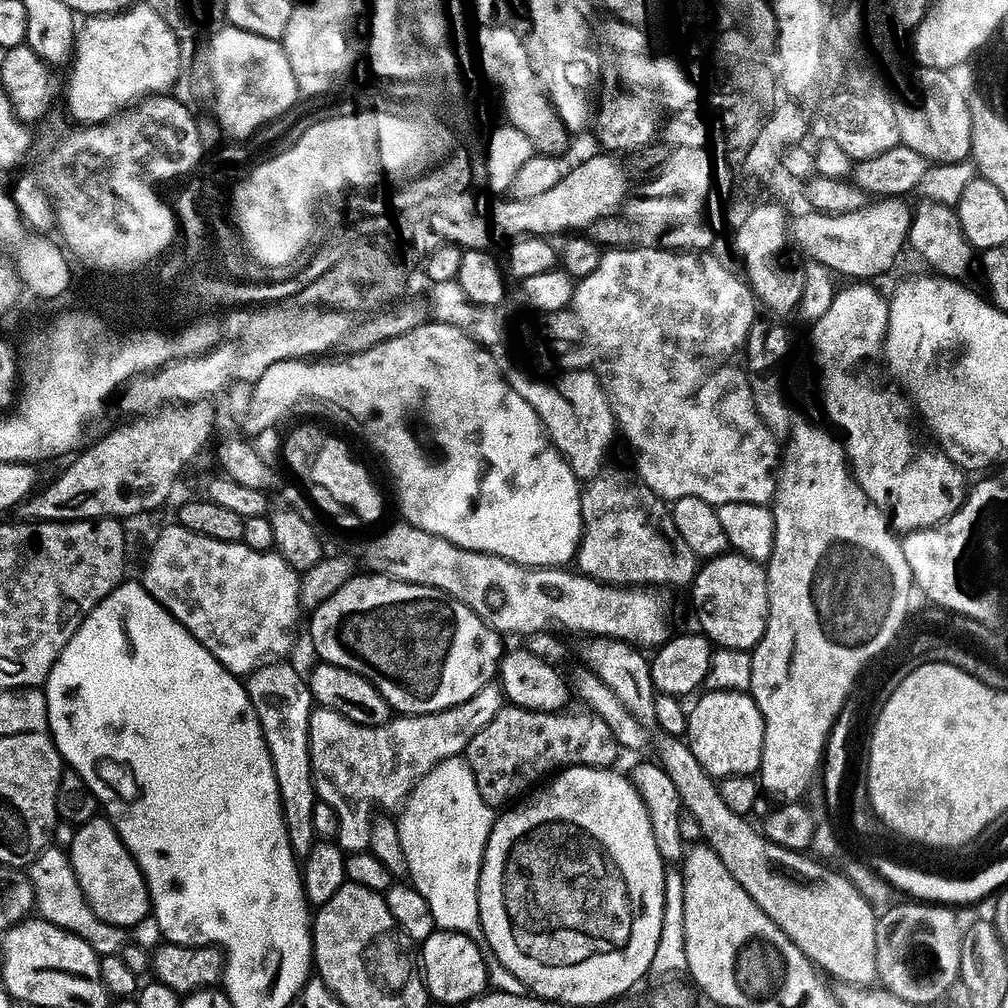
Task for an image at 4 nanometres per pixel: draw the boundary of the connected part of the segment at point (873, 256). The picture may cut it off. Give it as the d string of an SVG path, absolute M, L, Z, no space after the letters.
M887 199L869 205L853 215L830 216L812 212L804 231L799 231L798 246L807 259L816 260L847 279L868 282L892 270L903 258L913 239L915 215L911 205L899 199Z

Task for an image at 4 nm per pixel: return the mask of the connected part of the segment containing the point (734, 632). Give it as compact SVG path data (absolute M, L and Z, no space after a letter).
M725 554L707 561L691 585L692 604L700 619L699 631L717 649L729 648L751 653L762 642L770 614L768 569L739 554Z

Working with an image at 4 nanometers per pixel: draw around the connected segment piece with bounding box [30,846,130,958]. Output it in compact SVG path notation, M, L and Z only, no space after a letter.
M55 846L45 848L44 853L32 863L30 875L36 895L36 912L41 919L82 938L101 958L119 956L125 951L124 947L129 947L130 936L125 929L107 924L106 921L98 918L98 914L94 914L90 902L74 874L72 857L65 849Z

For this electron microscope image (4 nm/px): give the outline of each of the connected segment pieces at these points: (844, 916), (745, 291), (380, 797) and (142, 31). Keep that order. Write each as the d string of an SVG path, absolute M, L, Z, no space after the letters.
M665 732L659 733L659 735L660 736L657 742L655 739L654 748L656 744L656 750L659 756L657 759L660 766L664 768L670 778L673 779L674 786L678 787L678 794L683 800L685 811L690 811L694 814L694 817L696 817L696 820L700 823L703 841L705 843L708 842L709 844L707 845L711 848L711 851L718 854L719 858L722 859L722 864L726 866L726 870L730 871L730 874L734 876L735 881L738 882L738 884L742 886L748 894L750 894L755 904L767 914L767 917L770 918L770 920L783 931L784 936L790 938L790 940L794 942L804 954L806 954L808 960L811 960L811 962L815 964L823 973L826 973L829 977L834 976L837 979L836 981L839 983L861 987L873 987L879 981L879 976L877 974L877 926L879 924L879 917L875 906L869 902L862 893L860 893L858 888L856 888L856 886L849 880L845 873L842 873L841 871L840 873L834 872L828 867L816 862L814 859L808 858L810 856L805 853L794 852L776 845L775 843L769 841L769 839L759 829L757 831L749 823L751 821L747 817L742 817L732 812L721 796L719 785L715 782L715 779L709 775L705 768L701 766L701 763L698 762L698 758L694 757L694 754L690 750L688 744L683 739L670 736Z
M660 246L605 251L602 266L598 266L598 270L590 274L590 278L577 283L571 307L582 322L588 339L596 347L597 353L603 359L604 356L608 359L608 372L612 375L608 384L606 380L608 403L616 415L616 428L624 431L624 436L628 439L633 454L636 455L635 471L644 485L654 490L654 494L665 502L675 502L682 498L702 498L702 502L719 506L749 504L751 500L763 500L768 506L776 498L778 473L782 467L782 448L762 421L756 424L756 417L759 416L758 406L752 408L755 404L755 394L748 396L748 387L752 384L749 380L746 353L752 327L758 322L756 316L758 304L750 295L750 289L741 277L739 280L718 257L708 255L712 254L697 254L691 250L665 250Z
M499 683L487 684L470 702L462 702L450 710L435 712L429 716L400 716L393 718L386 726L367 728L358 726L342 714L334 714L330 710L317 707L312 713L310 722L310 758L312 759L312 773L314 774L314 786L319 802L326 803L334 810L340 823L338 843L345 853L367 853L369 851L372 834L370 831L370 817L372 808L380 808L385 813L392 814L403 809L411 794L430 770L437 768L442 762L446 762L455 756L464 756L468 751L470 742L490 722L494 722L497 714L506 707L504 689Z
M140 2L131 8L125 7L116 15L100 15L85 19L79 25L76 34L76 44L74 47L74 59L71 61L72 77L68 80L68 106L72 110L72 116L80 126L91 126L94 124L109 123L127 113L129 110L135 109L141 102L154 97L162 96L173 91L172 87L180 80L180 44L181 37L177 36L174 30L170 30L170 26L166 26L166 18L162 18L162 14L158 14L158 10L154 10L147 2Z

